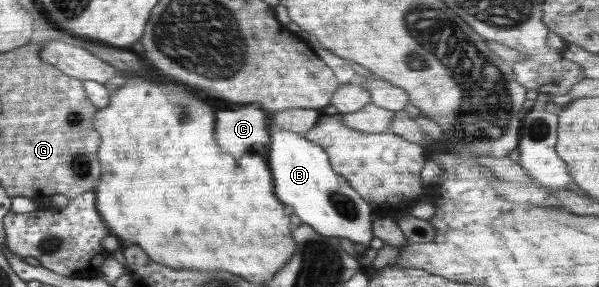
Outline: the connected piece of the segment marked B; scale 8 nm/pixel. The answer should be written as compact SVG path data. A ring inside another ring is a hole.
M271 126L269 157L267 159L274 195L285 205L294 208L297 222L311 225L320 235L342 239L349 237L361 250L374 239L372 222L377 215L367 201L349 186L348 180L338 175L331 166L324 148L299 133Z

